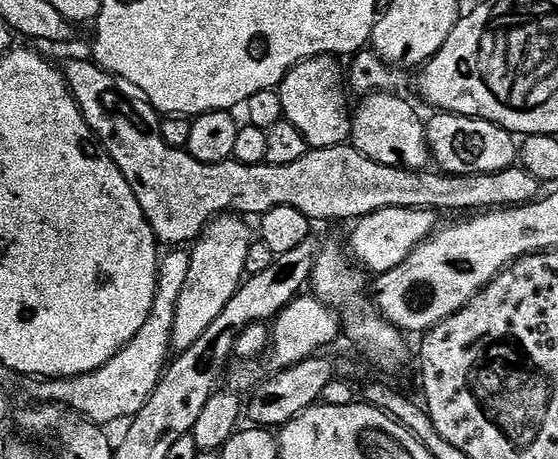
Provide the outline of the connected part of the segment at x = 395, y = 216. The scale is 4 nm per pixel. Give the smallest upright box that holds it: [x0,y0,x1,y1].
[349,208,439,275]

